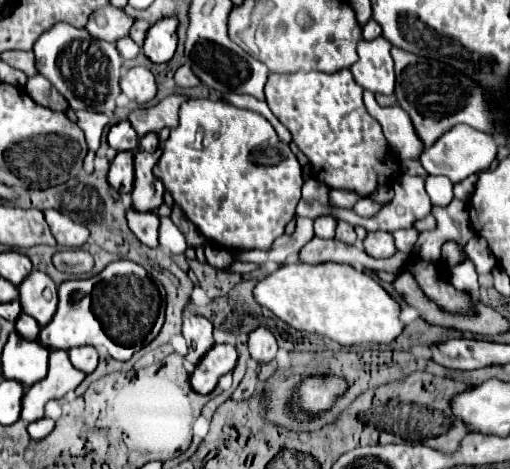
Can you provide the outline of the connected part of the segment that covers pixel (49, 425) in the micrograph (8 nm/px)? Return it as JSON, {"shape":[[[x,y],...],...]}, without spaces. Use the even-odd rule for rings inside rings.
{"shape":[[[45,416],[45,418],[35,420],[33,424],[29,424],[29,434],[31,434],[33,440],[41,440],[41,438],[45,438],[53,428],[55,428],[55,420]]]}

